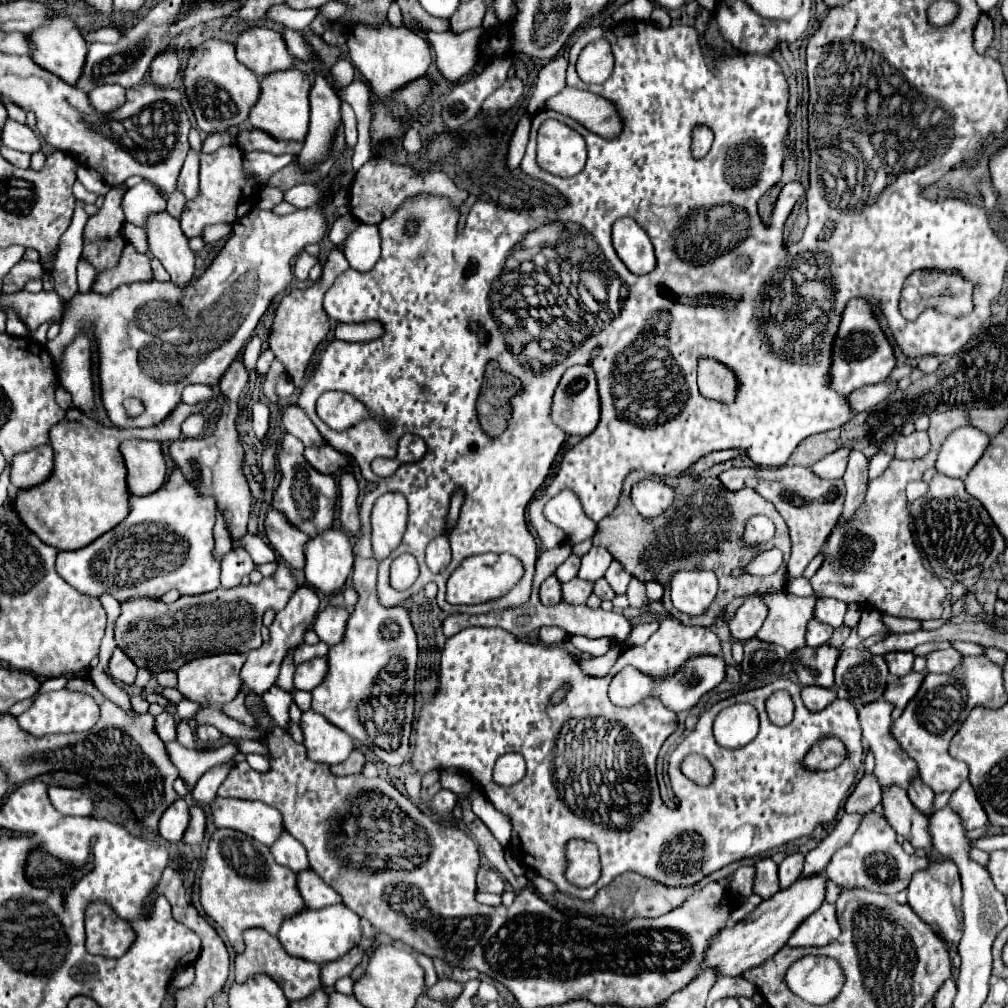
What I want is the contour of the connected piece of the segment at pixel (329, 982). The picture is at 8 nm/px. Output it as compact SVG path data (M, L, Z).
M356 946L346 956L342 956L340 960L324 964L324 968L322 968L322 984L324 986L334 986L336 980L348 976L362 962L362 956L364 956L364 950Z

